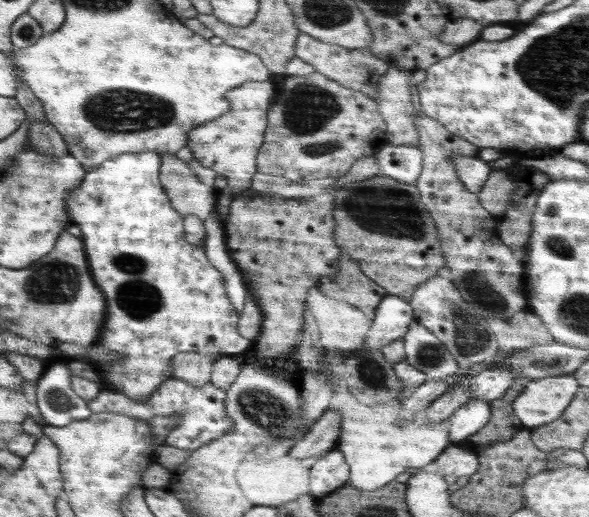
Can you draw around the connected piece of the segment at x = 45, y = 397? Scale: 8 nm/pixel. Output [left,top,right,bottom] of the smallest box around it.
[36,356,92,427]

